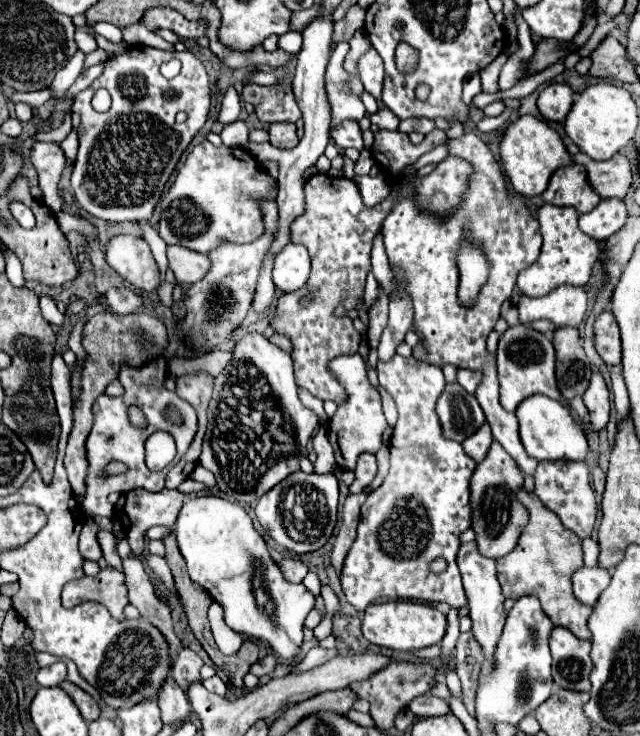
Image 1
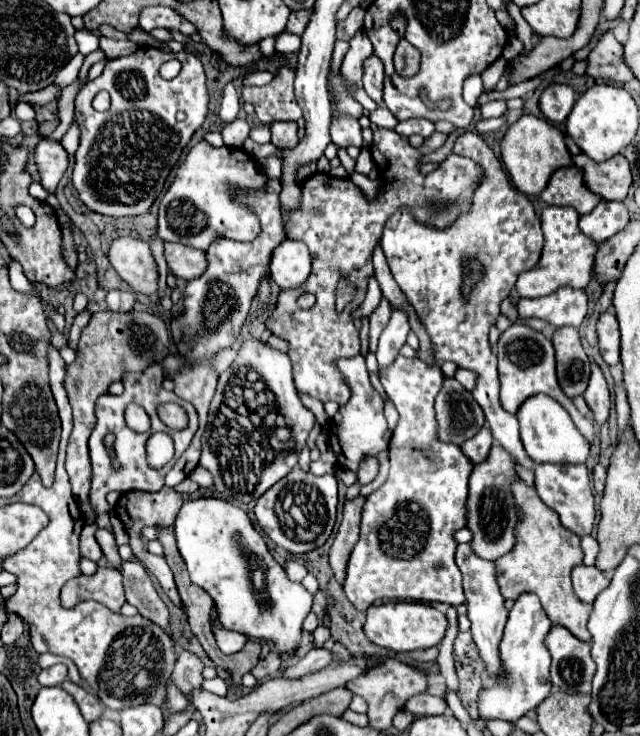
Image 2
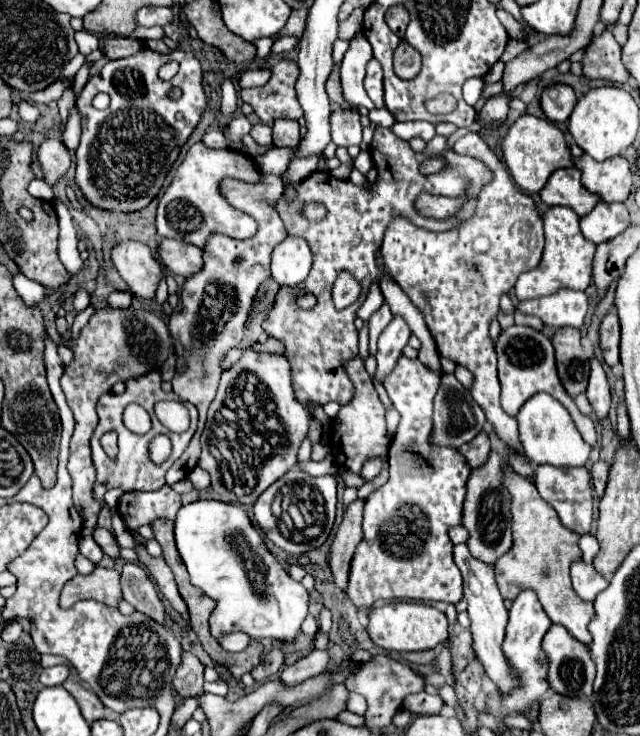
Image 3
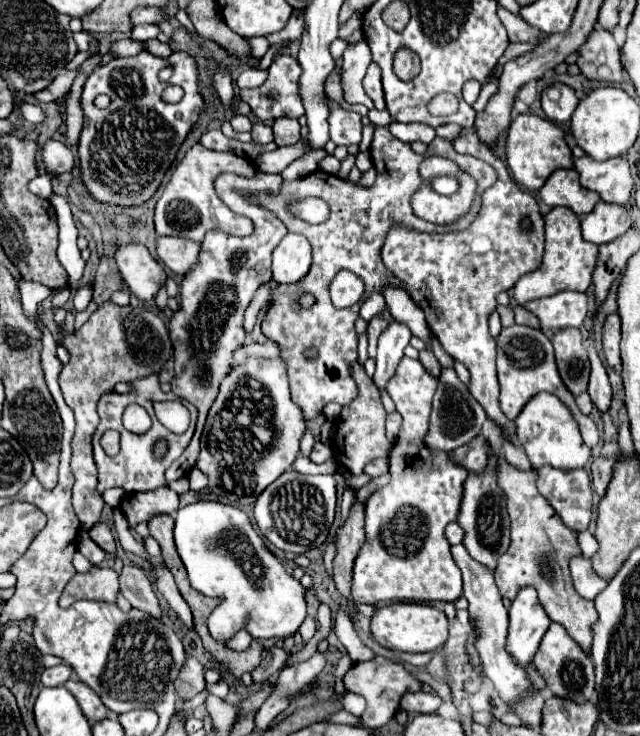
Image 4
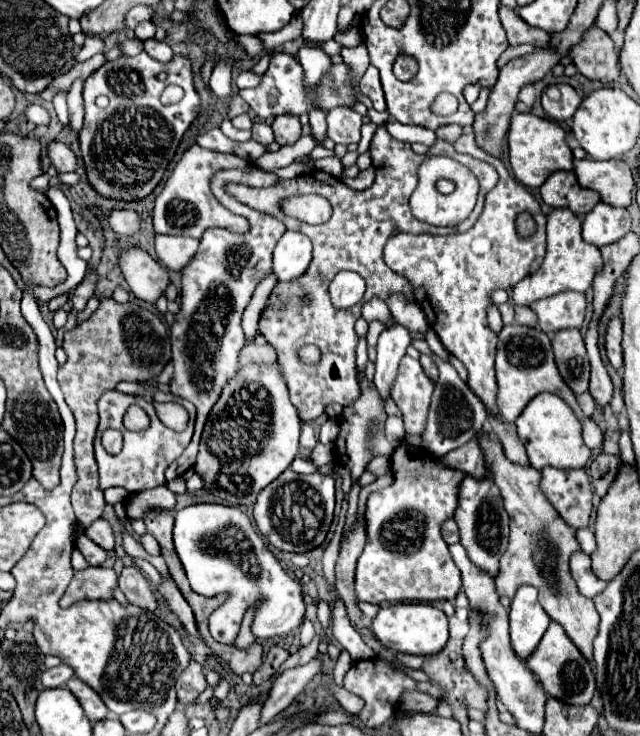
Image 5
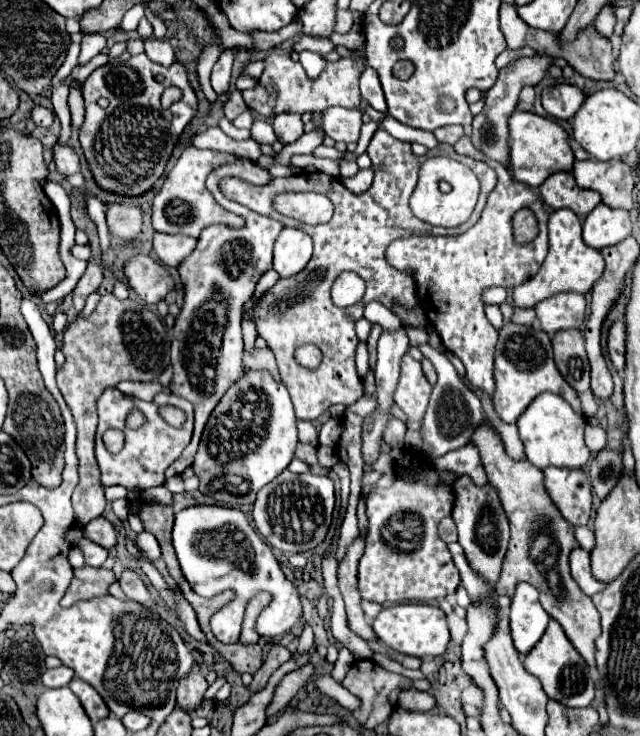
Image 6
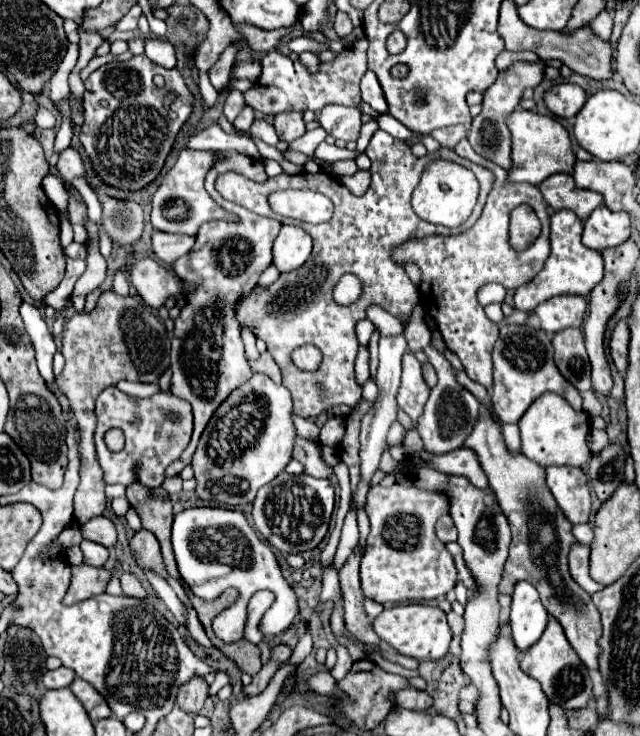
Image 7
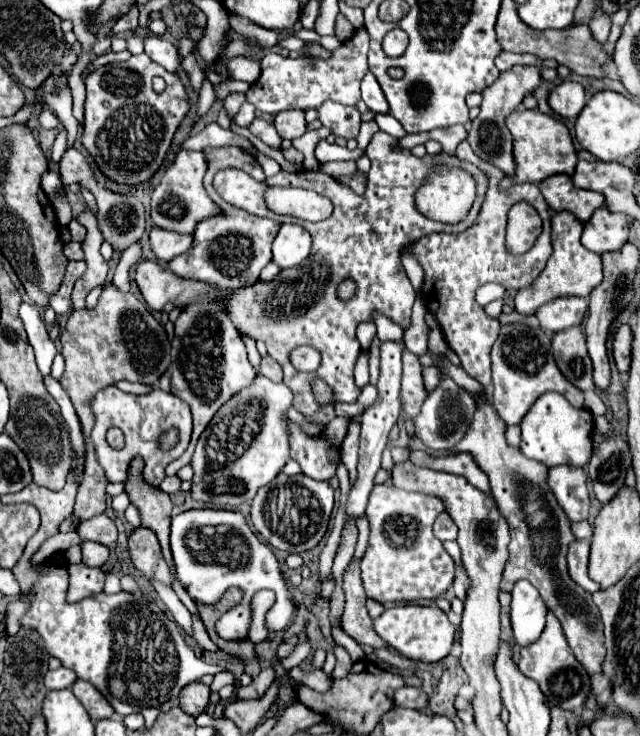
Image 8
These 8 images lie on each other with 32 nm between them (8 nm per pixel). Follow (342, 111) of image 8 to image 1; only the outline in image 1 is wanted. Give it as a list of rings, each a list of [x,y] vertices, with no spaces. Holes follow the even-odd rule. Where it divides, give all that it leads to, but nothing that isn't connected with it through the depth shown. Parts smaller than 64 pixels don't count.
[[[346,120],[338,128],[334,128],[332,138],[334,138],[336,146],[340,146],[342,150],[346,150],[346,148],[356,148],[358,152],[364,150],[362,132],[358,128],[358,122],[354,122],[354,120]]]

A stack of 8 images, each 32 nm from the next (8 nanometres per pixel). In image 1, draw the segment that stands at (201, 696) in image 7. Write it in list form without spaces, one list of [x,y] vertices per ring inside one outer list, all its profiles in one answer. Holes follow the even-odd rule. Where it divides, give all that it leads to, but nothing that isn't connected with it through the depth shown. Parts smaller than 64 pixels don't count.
[[[182,648],[176,656],[176,662],[174,662],[174,676],[176,676],[176,682],[186,690],[188,684],[192,684],[192,680],[200,680],[200,668],[204,666],[202,658],[190,650],[190,648]]]

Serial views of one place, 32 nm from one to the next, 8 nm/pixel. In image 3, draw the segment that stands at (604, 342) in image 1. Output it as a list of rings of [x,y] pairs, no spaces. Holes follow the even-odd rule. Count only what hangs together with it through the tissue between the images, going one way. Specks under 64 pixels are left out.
[[[610,310],[600,322],[600,348],[608,366],[620,362],[620,324],[614,310]]]

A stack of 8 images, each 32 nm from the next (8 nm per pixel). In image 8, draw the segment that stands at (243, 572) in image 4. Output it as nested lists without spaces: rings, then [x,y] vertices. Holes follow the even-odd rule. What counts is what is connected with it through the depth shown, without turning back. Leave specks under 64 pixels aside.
[[[186,510],[172,518],[170,528],[170,548],[176,564],[176,578],[182,582],[184,590],[192,596],[192,600],[200,602],[216,602],[220,594],[224,594],[224,586],[238,586],[244,596],[240,604],[224,612],[216,622],[216,632],[222,640],[244,640],[246,630],[250,626],[252,596],[262,590],[274,590],[276,602],[266,612],[266,628],[268,632],[282,632],[292,624],[296,602],[292,592],[282,578],[280,564],[262,540],[252,532],[246,518],[240,512],[230,510]]]

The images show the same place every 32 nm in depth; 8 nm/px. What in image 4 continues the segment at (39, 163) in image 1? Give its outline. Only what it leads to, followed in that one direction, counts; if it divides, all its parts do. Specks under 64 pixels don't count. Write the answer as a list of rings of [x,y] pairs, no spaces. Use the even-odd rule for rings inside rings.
[[[52,138],[52,140],[44,142],[40,154],[42,154],[42,162],[44,162],[46,172],[48,172],[50,178],[60,176],[64,172],[70,172],[70,168],[74,166],[72,150],[64,142],[60,142],[60,140]]]

